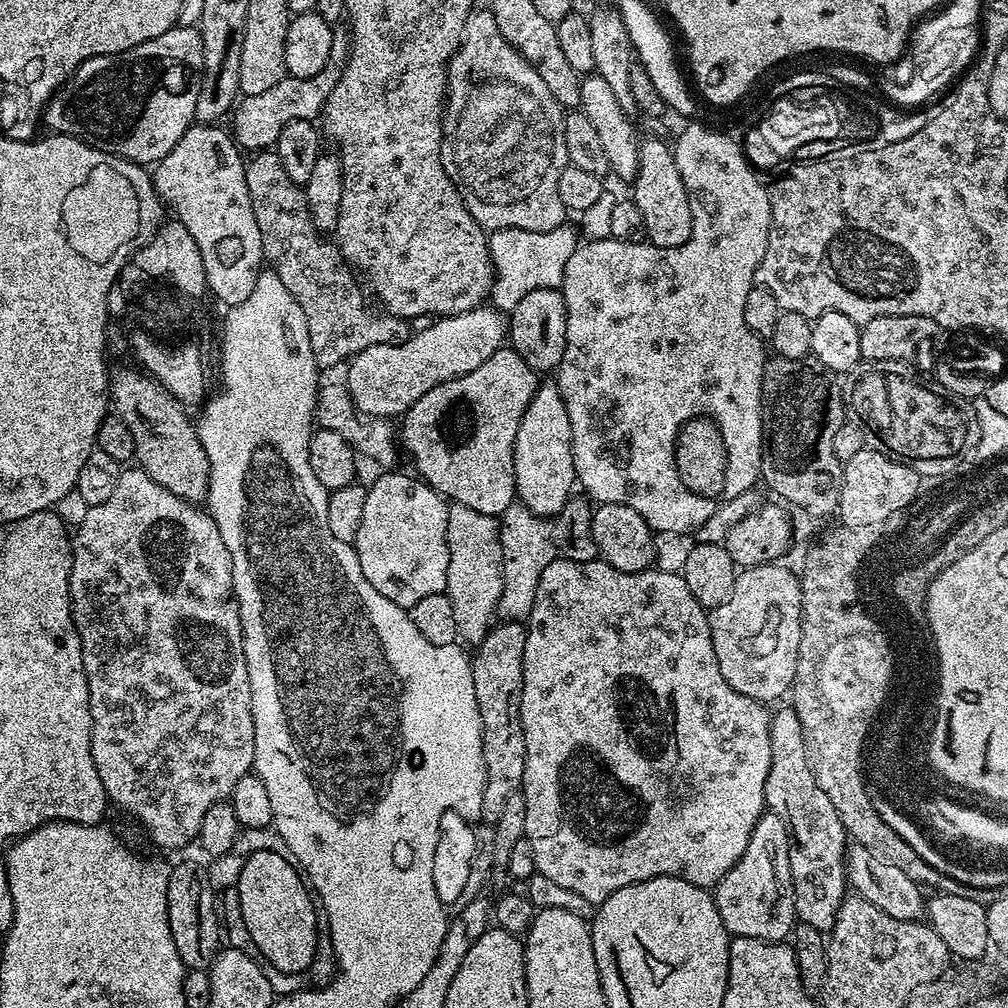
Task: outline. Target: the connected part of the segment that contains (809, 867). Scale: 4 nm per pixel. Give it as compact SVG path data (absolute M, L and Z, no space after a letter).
M784 706L771 713L770 722L770 774L766 774L764 802L767 811L778 814L788 831L790 850L790 874L796 899L796 915L799 923L809 924L819 932L831 933L838 910L846 895L846 833L838 818L838 810L830 803L830 798L822 794L818 782L814 782L814 770L806 758L806 742L802 738L802 722L791 706Z

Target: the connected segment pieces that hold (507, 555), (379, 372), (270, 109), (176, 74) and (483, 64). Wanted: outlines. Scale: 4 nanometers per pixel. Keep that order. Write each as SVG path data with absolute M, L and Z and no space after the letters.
M513 502L500 522L500 545L502 546L502 598L498 609L501 621L527 621L534 606L534 594L538 594L538 578L542 570L557 559L558 553L552 541L552 525L545 517L536 516L525 504Z
M495 306L471 308L462 314L441 316L425 324L428 325L421 332L413 331L408 339L398 344L366 346L366 350L352 357L347 365L349 368L346 383L352 401L356 403L356 408L361 414L369 418L395 418L396 415L399 417L407 412L410 406L414 406L414 402L418 402L422 394L434 390L434 386L442 382L450 382L462 374L470 374L470 370L478 370L478 366L482 366L482 362L486 362L490 354L505 347L510 336L509 317Z
M346 24L333 27L330 58L316 75L310 78L294 78L287 76L278 82L273 89L265 93L244 96L233 109L234 130L233 139L237 145L249 152L265 151L275 147L278 135L290 124L298 120L315 121L324 111L324 106L333 93L338 81L342 78L349 54L352 52L352 33Z
M177 26L125 52L113 56L95 56L82 62L68 77L64 87L45 104L43 127L61 136L75 136L91 148L133 160L136 164L159 164L166 154L170 154L170 150L174 150L182 134L186 134L195 121L194 106L198 106L200 78L204 75L203 45L195 27Z
M476 10L468 17L464 39L452 56L450 96L450 106L444 109L444 141L440 143L442 166L480 227L544 232L564 226L566 210L562 198L558 198L558 178L562 178L562 170L569 164L564 137L565 109L550 94L538 70L502 38L502 30L498 30L491 11Z

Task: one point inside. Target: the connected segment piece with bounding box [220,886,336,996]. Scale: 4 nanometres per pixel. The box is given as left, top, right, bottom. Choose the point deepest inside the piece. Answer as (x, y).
(237, 936)

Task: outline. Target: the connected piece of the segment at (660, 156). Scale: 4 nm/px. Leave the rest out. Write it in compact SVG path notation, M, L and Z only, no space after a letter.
M641 139L638 174L631 181L630 188L630 198L642 214L647 243L655 248L677 248L692 237L690 198L682 182L682 174L678 174L678 162L674 162L674 154L667 143Z

